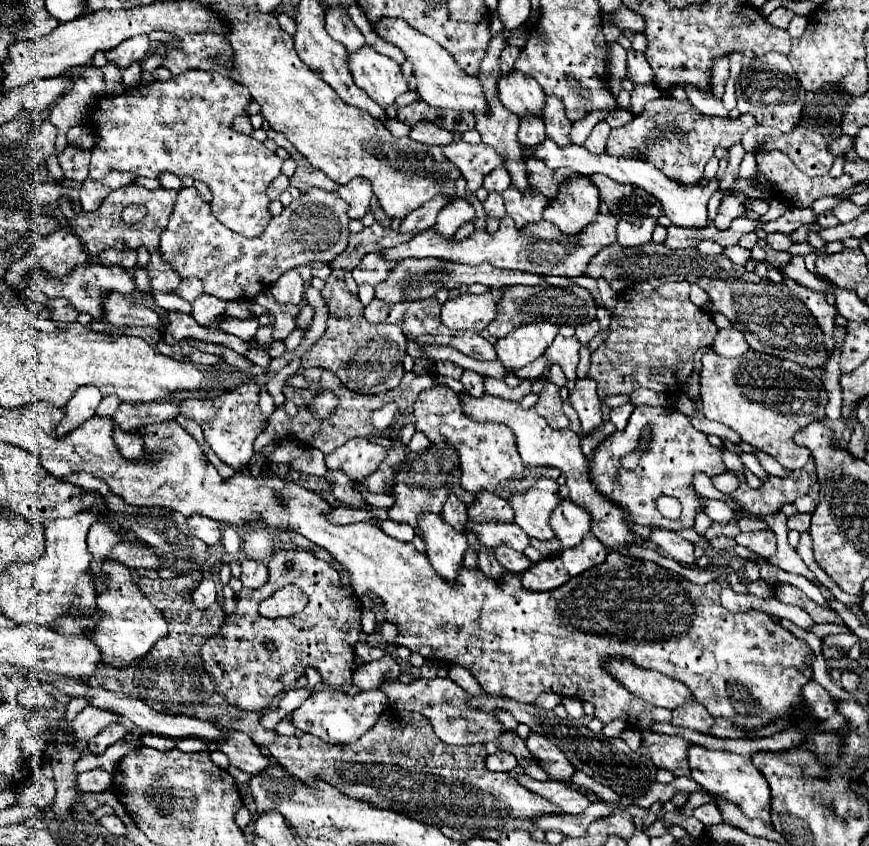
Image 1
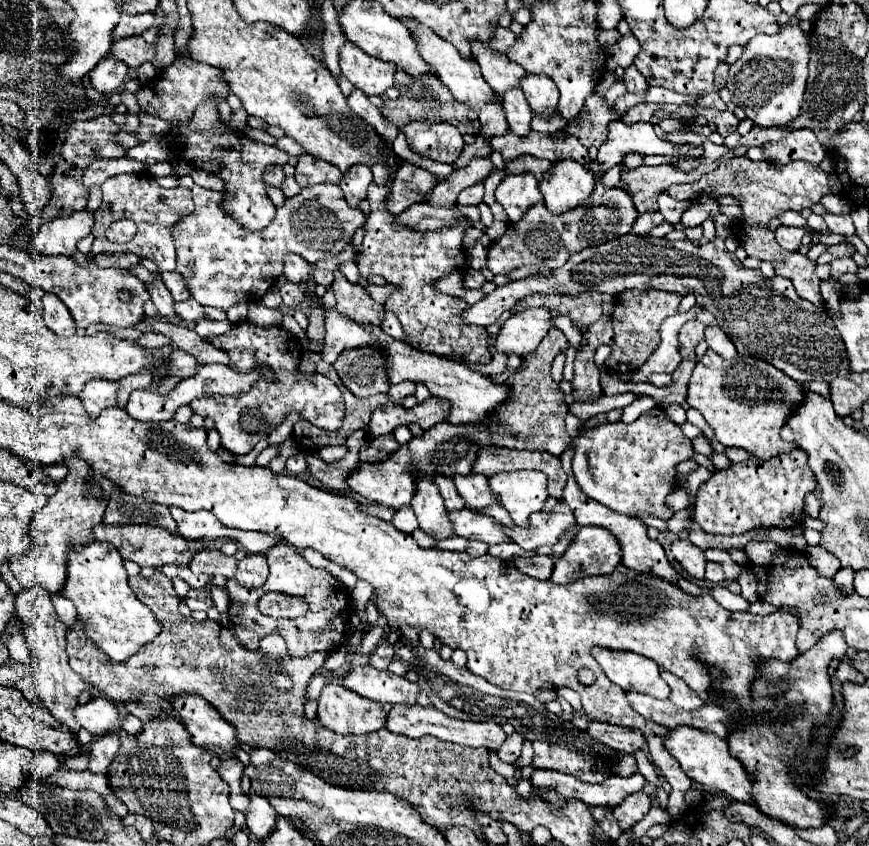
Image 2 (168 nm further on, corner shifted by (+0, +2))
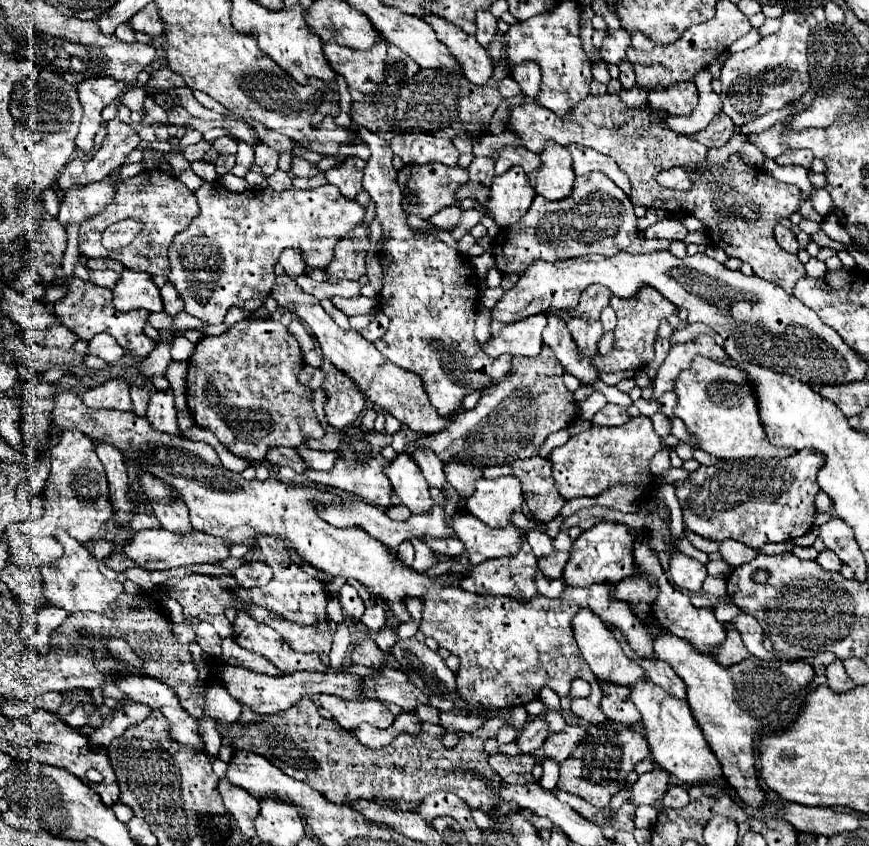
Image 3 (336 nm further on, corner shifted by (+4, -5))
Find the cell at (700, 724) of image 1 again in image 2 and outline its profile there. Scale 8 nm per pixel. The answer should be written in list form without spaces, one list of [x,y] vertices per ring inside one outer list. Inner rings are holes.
[[[661,668],[661,676],[663,676],[663,680],[669,684],[669,688],[671,688],[669,699],[676,706],[683,710],[697,710],[703,705],[704,702],[691,688],[687,688],[687,684],[685,684],[681,678],[673,676],[671,672],[665,672],[663,668]]]

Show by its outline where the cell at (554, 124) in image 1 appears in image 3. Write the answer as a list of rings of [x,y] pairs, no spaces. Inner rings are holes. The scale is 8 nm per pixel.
[[[521,63],[519,67],[513,67],[511,77],[521,85],[521,91],[529,99],[537,97],[539,85],[541,85],[541,71],[539,71],[537,63]]]

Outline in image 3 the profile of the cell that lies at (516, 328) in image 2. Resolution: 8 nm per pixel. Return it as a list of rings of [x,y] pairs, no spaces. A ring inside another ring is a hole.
[[[535,315],[531,319],[505,325],[499,333],[491,335],[491,339],[483,345],[483,351],[491,357],[499,357],[503,353],[535,357],[543,343],[541,331],[545,329],[545,323],[547,319],[543,315]]]

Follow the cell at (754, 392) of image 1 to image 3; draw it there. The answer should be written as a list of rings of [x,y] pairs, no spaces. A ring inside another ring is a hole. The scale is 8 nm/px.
[[[695,357],[689,369],[677,375],[673,391],[677,393],[673,413],[685,423],[687,431],[697,439],[697,445],[709,455],[719,459],[771,459],[795,453],[793,449],[779,449],[769,443],[759,421],[755,393],[739,369],[725,367],[705,357]]]

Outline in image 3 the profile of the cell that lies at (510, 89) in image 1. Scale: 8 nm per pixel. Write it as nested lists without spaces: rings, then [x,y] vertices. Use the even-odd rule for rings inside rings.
[[[423,13],[421,17],[425,23],[433,27],[433,31],[437,33],[437,39],[447,45],[451,55],[455,55],[455,61],[459,61],[459,67],[463,67],[463,75],[471,83],[485,85],[493,75],[493,59],[477,43],[477,39],[467,35],[463,29],[455,27],[453,23],[447,23],[447,19],[439,15]]]

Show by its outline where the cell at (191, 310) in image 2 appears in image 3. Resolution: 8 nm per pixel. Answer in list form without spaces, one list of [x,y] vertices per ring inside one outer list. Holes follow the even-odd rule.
[[[161,311],[161,313],[151,313],[149,319],[147,319],[147,323],[149,323],[151,327],[155,327],[155,329],[161,331],[161,329],[167,329],[167,327],[173,325],[173,317],[167,315],[165,311]]]

